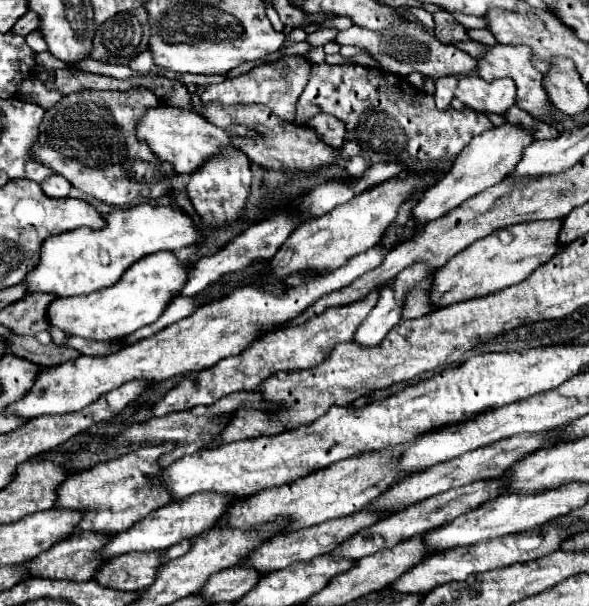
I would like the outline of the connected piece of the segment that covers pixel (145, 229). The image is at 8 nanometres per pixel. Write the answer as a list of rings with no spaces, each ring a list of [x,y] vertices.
[[[137,205],[131,209],[117,209],[105,215],[107,227],[93,231],[79,227],[55,237],[45,239],[41,247],[39,265],[23,281],[29,293],[55,293],[57,297],[87,295],[115,285],[121,275],[145,255],[157,251],[173,251],[179,247],[191,247],[203,237],[191,217],[175,205]]]

